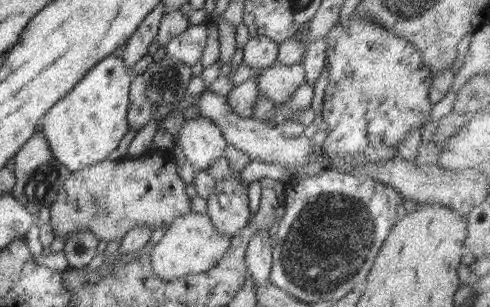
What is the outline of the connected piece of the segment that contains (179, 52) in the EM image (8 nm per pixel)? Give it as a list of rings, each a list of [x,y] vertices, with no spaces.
[[[206,23],[188,27],[178,37],[170,39],[166,45],[168,61],[179,60],[186,63],[188,67],[194,67],[201,61],[202,51],[208,40],[208,29]]]

